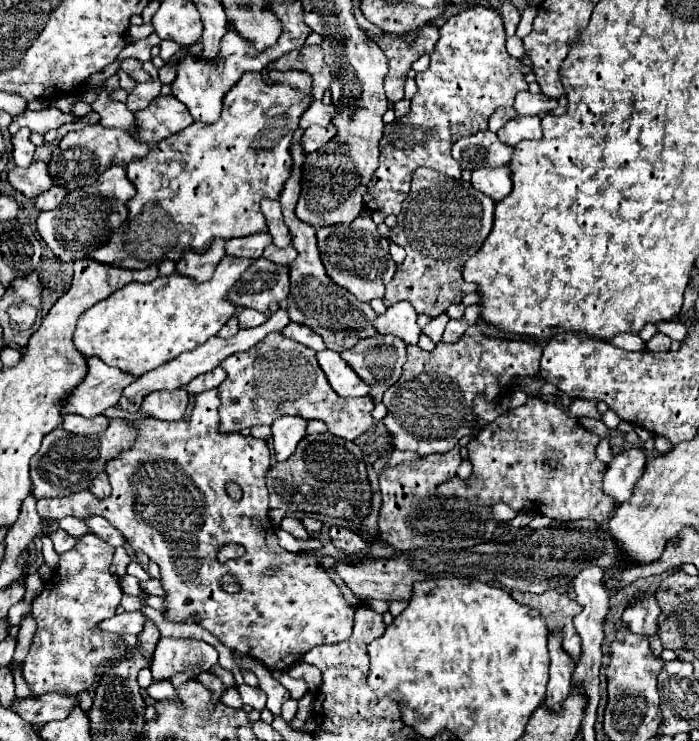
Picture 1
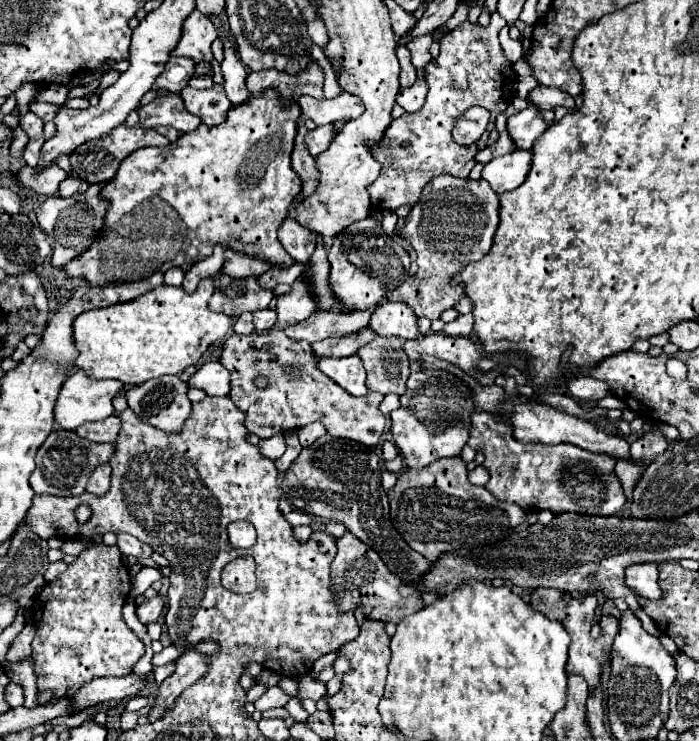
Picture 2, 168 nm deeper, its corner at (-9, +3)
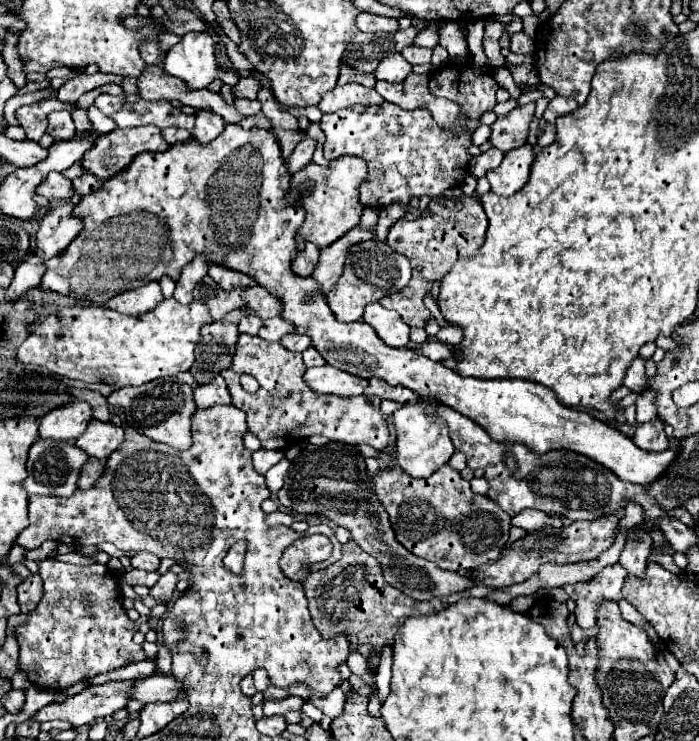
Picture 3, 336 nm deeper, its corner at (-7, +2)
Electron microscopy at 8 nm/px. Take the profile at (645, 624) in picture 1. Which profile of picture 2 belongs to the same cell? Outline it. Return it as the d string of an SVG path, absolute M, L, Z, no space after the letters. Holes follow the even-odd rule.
M652 563L630 565L626 569L626 585L636 593L638 599L658 601L662 597L662 589L658 585L658 569Z

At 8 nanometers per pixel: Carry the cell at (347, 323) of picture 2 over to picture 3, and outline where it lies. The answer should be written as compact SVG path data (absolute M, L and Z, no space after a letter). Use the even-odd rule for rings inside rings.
M292 332L292 334L286 334L286 338L282 338L280 340L282 342L282 346L286 348L286 350L290 350L290 352L304 352L306 348L310 348L310 338L306 338L306 336L302 336L302 334L296 334L296 332Z

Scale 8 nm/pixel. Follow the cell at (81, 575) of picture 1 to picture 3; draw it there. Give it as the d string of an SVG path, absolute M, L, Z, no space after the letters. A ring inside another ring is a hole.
M46 558L42 562L38 560L38 574L44 580L44 598L38 608L28 614L26 622L16 626L16 640L20 644L20 670L30 682L42 688L64 690L76 682L122 668L130 662L146 660L142 646L132 642L138 626L126 616L118 582L108 566L98 562L92 566L74 566L58 560L50 562L50 558Z

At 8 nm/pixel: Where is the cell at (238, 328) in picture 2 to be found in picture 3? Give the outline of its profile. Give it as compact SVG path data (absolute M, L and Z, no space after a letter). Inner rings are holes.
M246 316L240 320L240 326L238 330L240 332L248 332L248 334L258 334L262 328L262 320L260 318L254 318L254 316Z

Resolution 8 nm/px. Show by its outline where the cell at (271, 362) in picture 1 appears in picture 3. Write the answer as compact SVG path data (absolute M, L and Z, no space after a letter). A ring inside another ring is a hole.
M240 334L236 344L236 354L232 368L222 372L228 390L232 394L232 404L246 412L248 430L262 442L266 450L286 450L312 434L324 434L328 440L346 442L346 444L368 444L376 450L382 450L390 442L388 422L380 410L380 398L370 396L318 396L304 382L306 366L302 354L282 348L280 342L266 342L260 336ZM252 374L260 390L250 394L240 386L238 376Z

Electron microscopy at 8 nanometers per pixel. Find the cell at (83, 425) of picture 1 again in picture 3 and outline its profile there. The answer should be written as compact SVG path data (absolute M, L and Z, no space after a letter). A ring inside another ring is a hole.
M90 420L86 432L76 440L76 446L84 450L88 456L98 460L108 460L114 450L124 442L124 430L112 422Z

